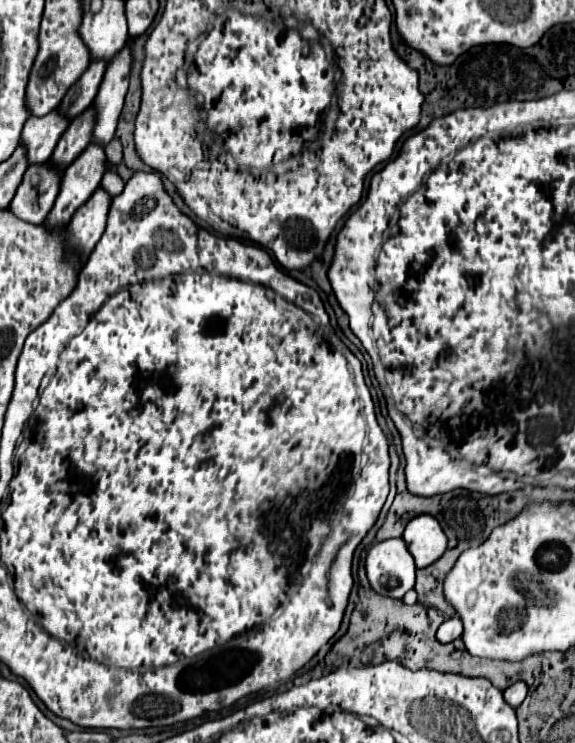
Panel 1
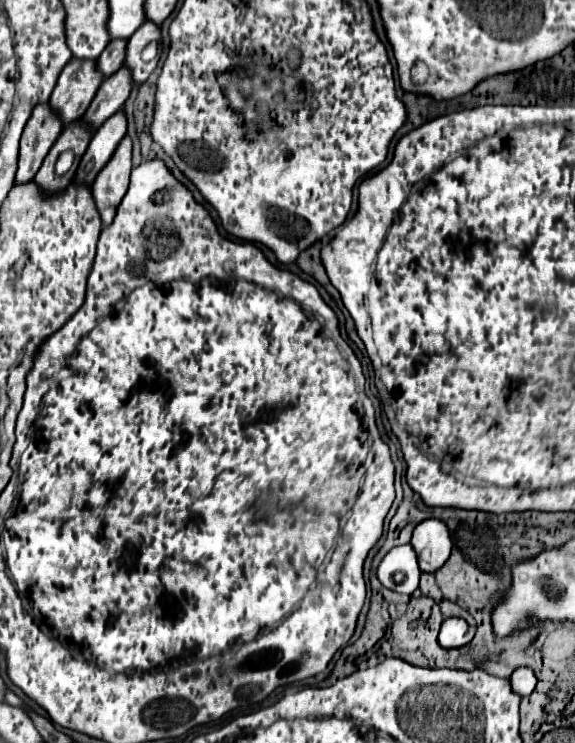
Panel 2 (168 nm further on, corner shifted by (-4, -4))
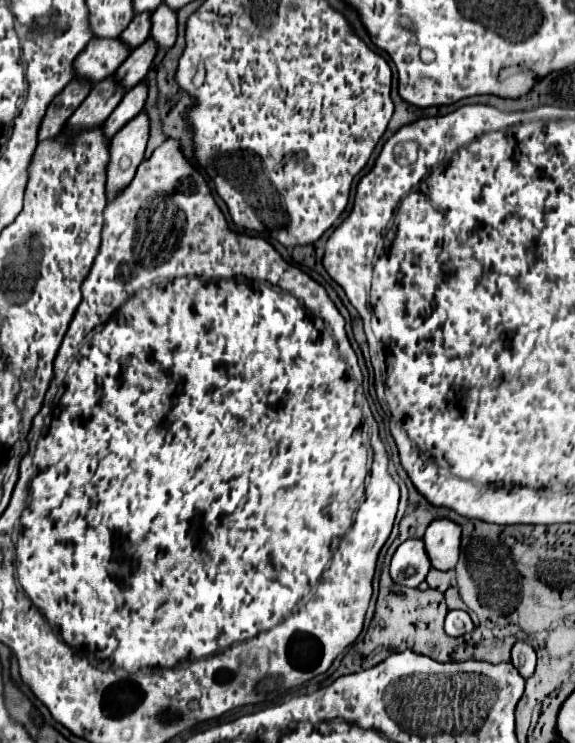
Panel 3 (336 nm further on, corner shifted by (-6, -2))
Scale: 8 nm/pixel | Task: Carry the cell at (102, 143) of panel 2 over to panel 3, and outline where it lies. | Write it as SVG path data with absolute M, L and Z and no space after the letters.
M140 81L138 85L134 85L124 95L124 99L112 111L112 115L104 121L104 125L102 125L104 127L104 133L108 137L114 137L114 133L120 131L120 127L124 127L132 117L136 117L142 111L146 97L148 97L148 85L146 85L146 81Z

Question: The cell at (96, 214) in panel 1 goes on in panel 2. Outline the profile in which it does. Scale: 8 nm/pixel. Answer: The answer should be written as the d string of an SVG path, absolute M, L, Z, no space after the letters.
M124 137L118 145L114 157L108 161L106 169L102 169L92 183L92 195L96 209L100 213L102 225L108 227L116 215L116 209L126 195L128 181L130 181L130 169L132 169L132 141L130 137Z

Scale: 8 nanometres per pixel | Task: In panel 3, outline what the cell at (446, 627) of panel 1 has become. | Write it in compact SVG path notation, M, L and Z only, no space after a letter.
M458 609L448 611L448 615L446 615L446 633L448 635L460 637L460 635L470 633L472 629L474 629L474 625L472 625L472 619L466 611L458 611Z

